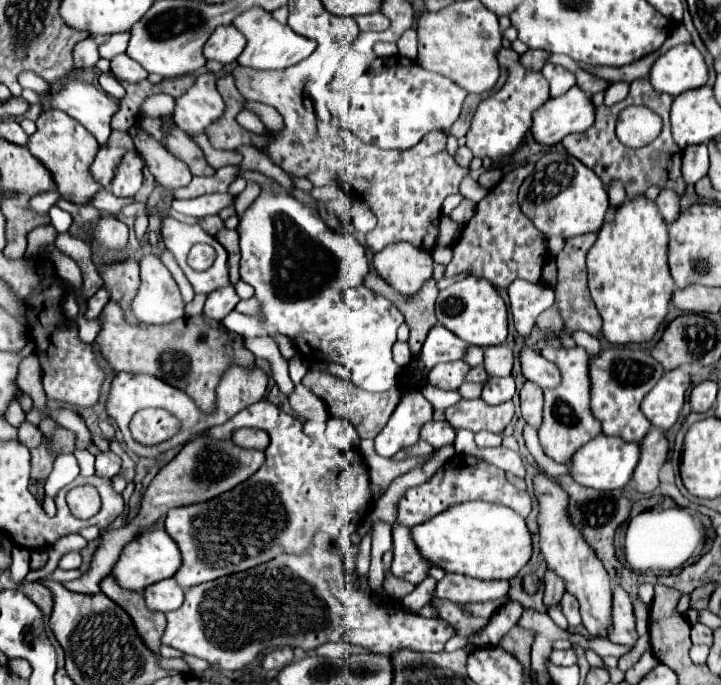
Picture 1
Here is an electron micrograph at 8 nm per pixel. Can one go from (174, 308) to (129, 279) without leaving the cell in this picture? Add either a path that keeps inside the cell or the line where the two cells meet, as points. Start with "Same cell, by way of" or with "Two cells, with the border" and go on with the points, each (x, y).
Two cells, with the border (139, 264), (141, 286), (139, 287), (137, 296), (134, 298), (132, 310), (134, 316), (136, 316), (136, 318), (138, 320), (141, 320), (142, 322)

